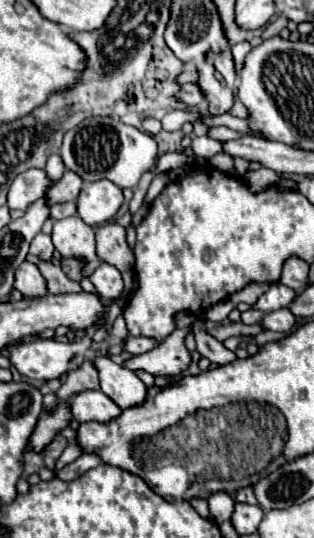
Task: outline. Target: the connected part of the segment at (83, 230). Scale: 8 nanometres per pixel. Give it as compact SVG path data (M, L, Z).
M79 215L53 221L51 239L55 249L63 257L79 257L87 261L85 277L89 277L91 271L101 263L101 259L95 253L95 231Z

